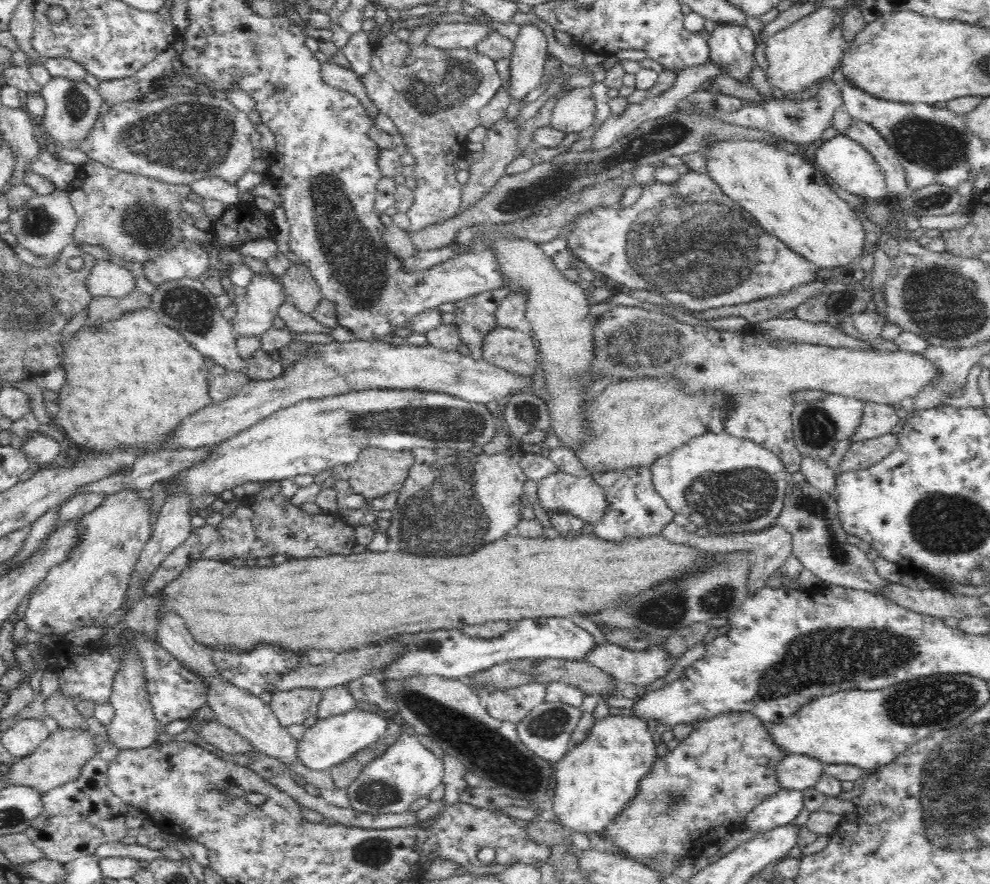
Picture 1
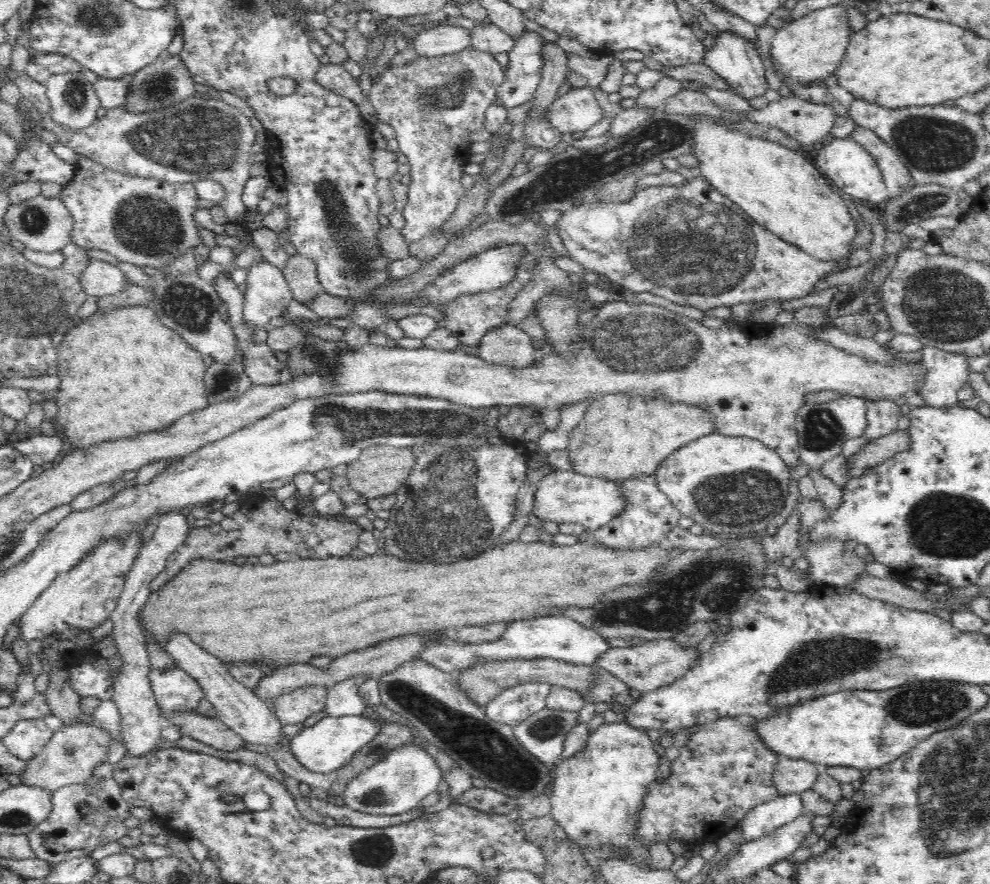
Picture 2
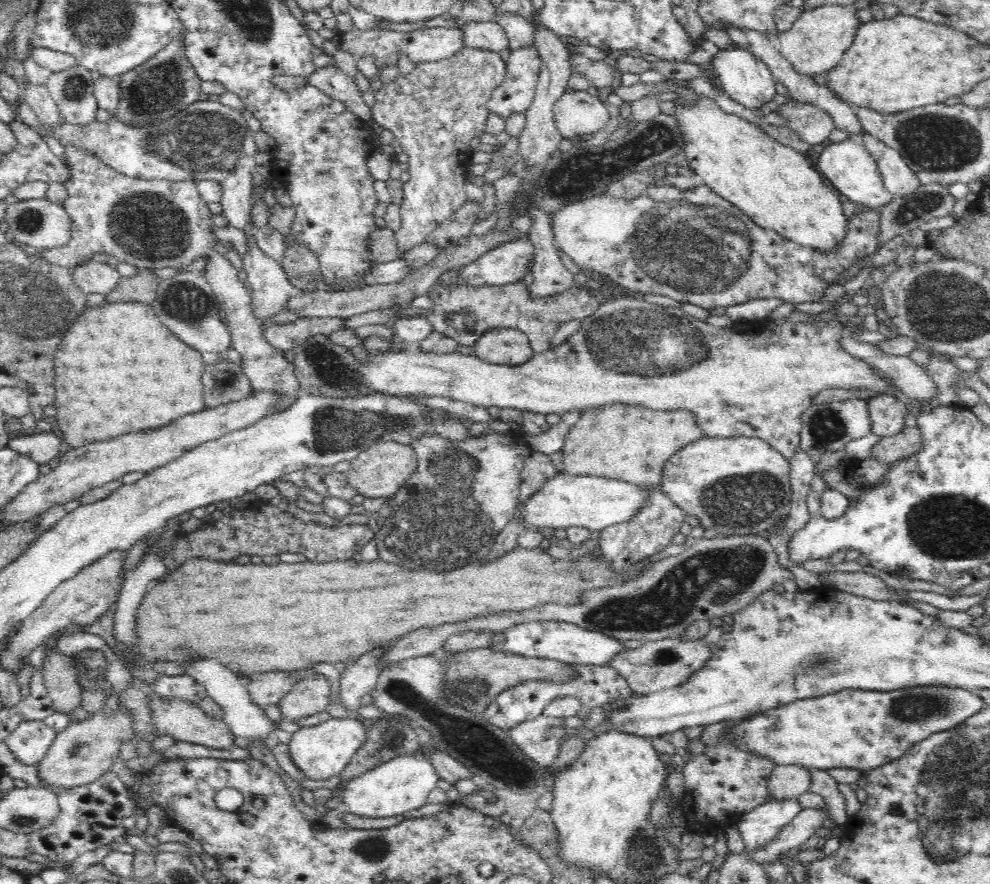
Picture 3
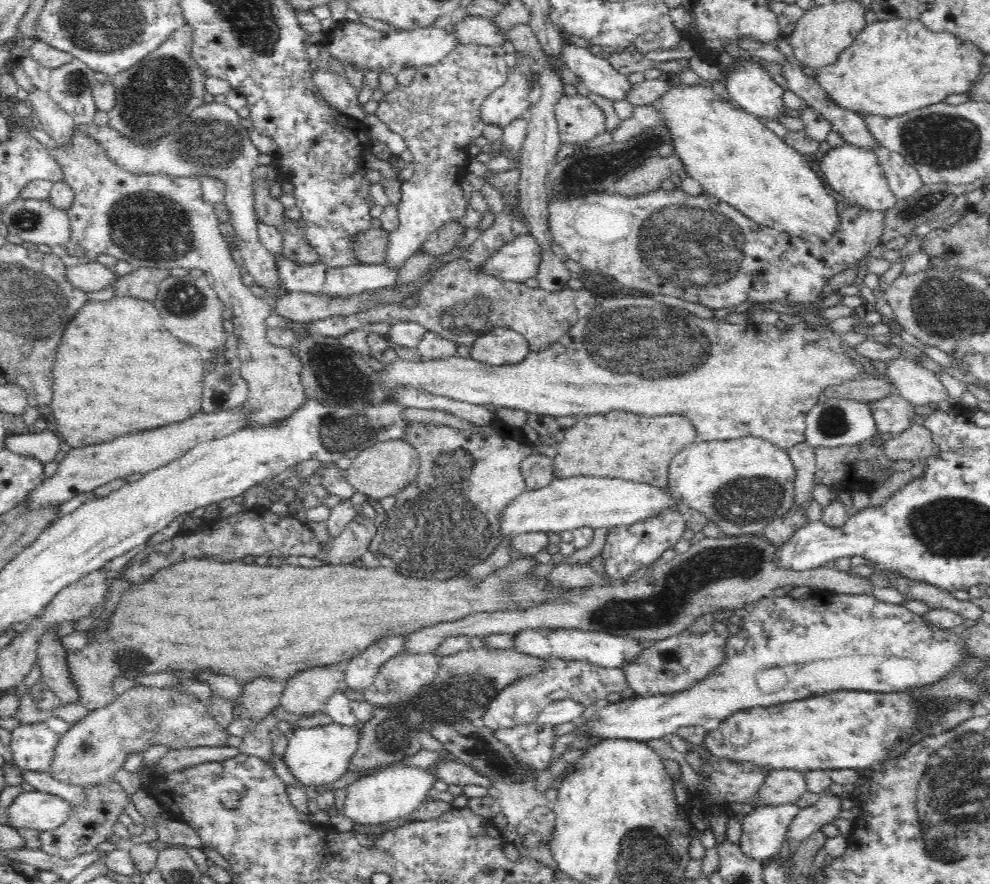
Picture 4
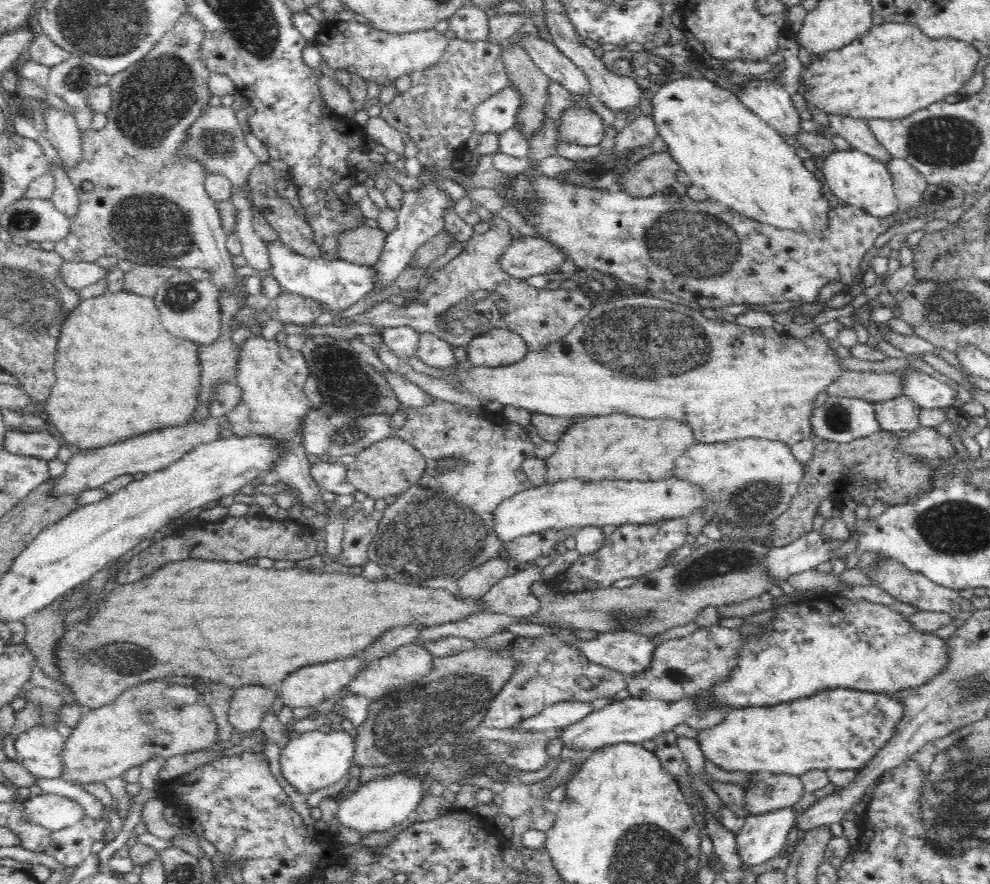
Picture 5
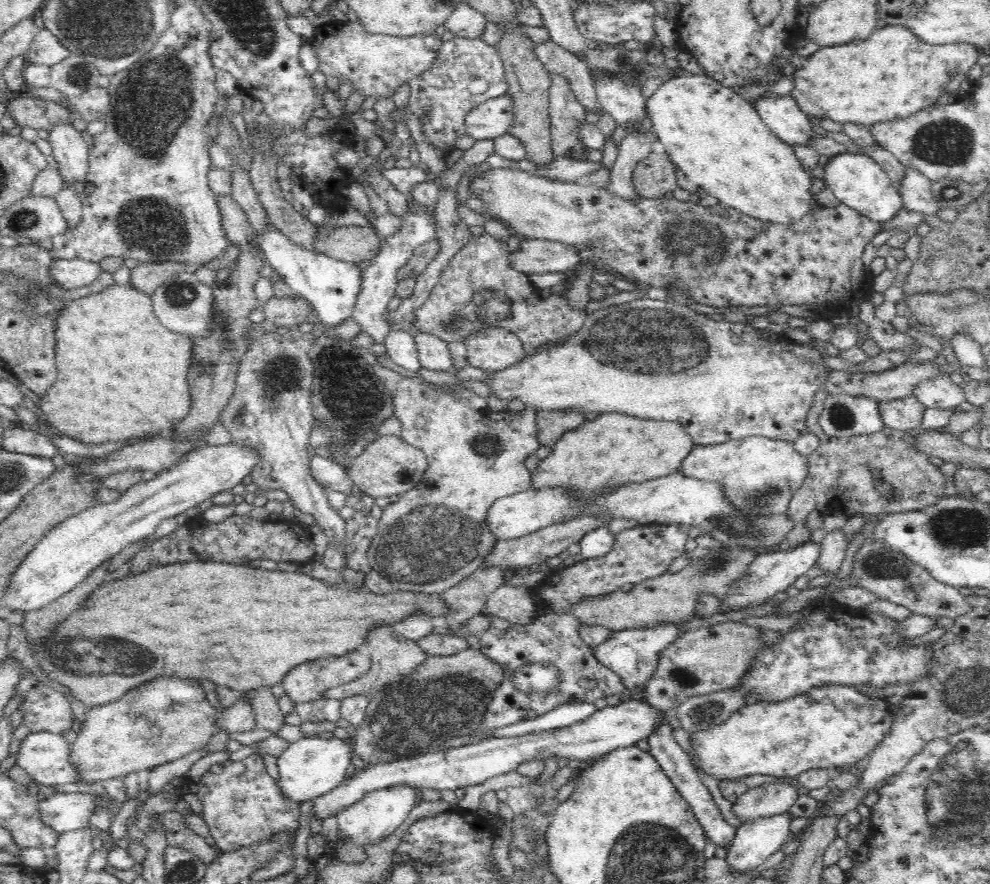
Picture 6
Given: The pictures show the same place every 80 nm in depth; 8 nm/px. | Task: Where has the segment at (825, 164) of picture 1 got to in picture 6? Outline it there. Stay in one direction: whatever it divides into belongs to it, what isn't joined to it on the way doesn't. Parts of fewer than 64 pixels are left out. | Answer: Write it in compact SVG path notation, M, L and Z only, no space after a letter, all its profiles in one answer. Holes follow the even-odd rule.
M845 153L830 157L825 170L826 188L830 189L832 194L845 206L856 210L856 213L874 223L885 224L886 226L896 223L900 209L904 206L901 194L892 187L890 178L872 157L859 153Z

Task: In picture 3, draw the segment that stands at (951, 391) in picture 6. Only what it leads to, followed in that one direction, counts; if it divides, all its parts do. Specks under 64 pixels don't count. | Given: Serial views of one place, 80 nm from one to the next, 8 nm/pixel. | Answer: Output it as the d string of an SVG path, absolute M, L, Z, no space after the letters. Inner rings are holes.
M844 332L840 343L848 353L861 358L873 368L889 377L896 389L904 392L908 398L924 402L934 400L940 394L938 383L928 375L926 367L918 366L906 356L888 356L878 352L873 344L858 342L849 333Z

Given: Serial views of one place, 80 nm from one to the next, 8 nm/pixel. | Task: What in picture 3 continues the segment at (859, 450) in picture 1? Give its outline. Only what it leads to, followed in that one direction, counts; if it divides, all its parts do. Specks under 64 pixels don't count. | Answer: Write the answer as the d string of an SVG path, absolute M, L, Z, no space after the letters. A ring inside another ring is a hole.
M917 426L905 427L894 436L881 437L871 448L871 457L892 464L902 458L912 458L924 450L924 435Z

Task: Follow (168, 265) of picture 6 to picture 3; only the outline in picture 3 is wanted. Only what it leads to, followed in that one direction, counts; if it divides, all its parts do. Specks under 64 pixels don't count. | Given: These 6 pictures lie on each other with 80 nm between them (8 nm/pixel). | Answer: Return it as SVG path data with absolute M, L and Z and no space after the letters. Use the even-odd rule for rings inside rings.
M139 270L132 278L121 278L112 292L106 295L106 302L138 301L151 304L157 295L160 276L150 270Z

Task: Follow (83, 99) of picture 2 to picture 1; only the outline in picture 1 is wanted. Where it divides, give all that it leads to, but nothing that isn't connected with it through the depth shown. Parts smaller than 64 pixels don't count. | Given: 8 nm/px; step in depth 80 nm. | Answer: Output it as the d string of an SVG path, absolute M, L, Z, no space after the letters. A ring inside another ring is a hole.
M52 77L41 92L45 100L45 112L42 118L40 134L47 134L55 141L56 149L76 150L76 143L88 135L97 121L103 100L96 88L92 88L86 79L76 80L68 77Z

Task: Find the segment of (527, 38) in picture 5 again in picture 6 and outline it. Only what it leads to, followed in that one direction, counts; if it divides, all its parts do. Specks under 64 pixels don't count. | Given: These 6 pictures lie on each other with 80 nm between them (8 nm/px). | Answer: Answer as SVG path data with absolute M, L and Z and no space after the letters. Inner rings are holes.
M552 40L536 43L535 49L536 55L540 57L550 74L560 73L570 77L572 91L583 108L590 114L604 116L604 107L598 101L598 93L594 88L591 69L587 63Z

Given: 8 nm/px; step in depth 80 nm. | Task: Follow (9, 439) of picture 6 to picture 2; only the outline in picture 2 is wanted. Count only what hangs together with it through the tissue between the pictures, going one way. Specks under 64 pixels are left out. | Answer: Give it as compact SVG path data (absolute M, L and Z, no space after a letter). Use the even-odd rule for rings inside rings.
M38 432L24 436L20 441L11 445L24 456L27 456L34 464L42 465L51 462L63 450L64 438L60 435L47 436Z

